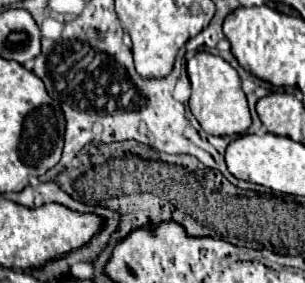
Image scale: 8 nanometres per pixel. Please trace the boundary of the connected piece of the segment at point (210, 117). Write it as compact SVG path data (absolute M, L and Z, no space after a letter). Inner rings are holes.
M198 52L194 58L186 63L187 74L192 82L192 98L190 98L190 112L198 120L198 124L212 136L240 136L244 134L250 124L250 110L246 96L240 86L238 72L220 56Z

